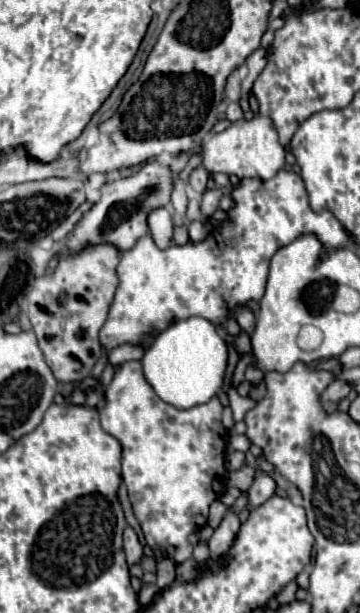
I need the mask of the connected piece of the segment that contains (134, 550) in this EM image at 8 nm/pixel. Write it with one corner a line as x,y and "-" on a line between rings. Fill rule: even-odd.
131,526
125,528
123,548
125,548
125,554
127,554
127,564
129,564
129,566
141,562
141,558
143,558
143,546
141,546
139,536
135,534
135,530
133,530

